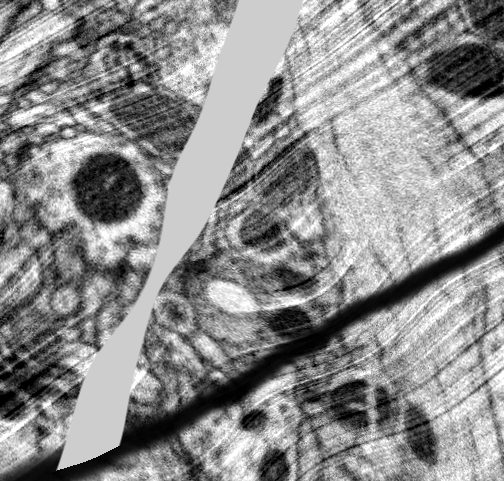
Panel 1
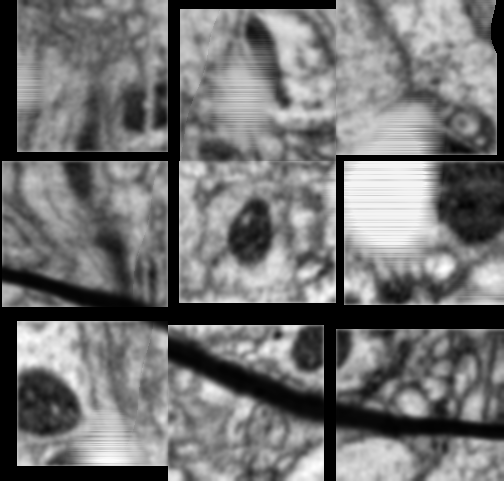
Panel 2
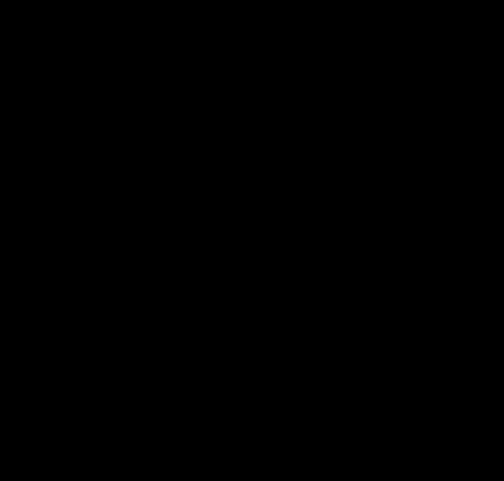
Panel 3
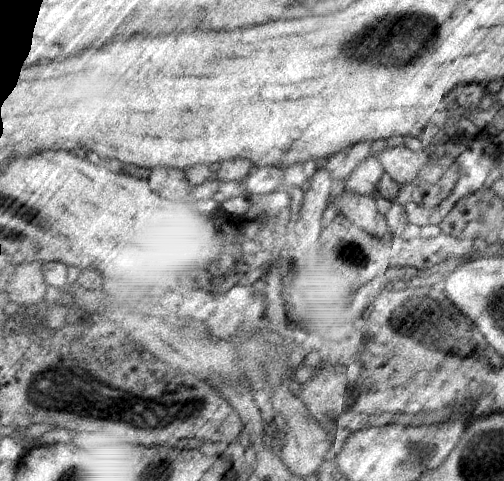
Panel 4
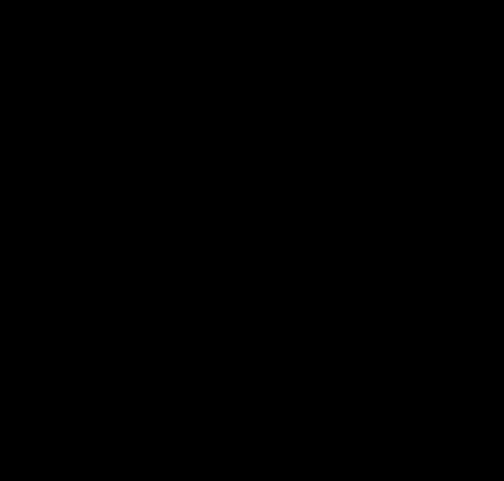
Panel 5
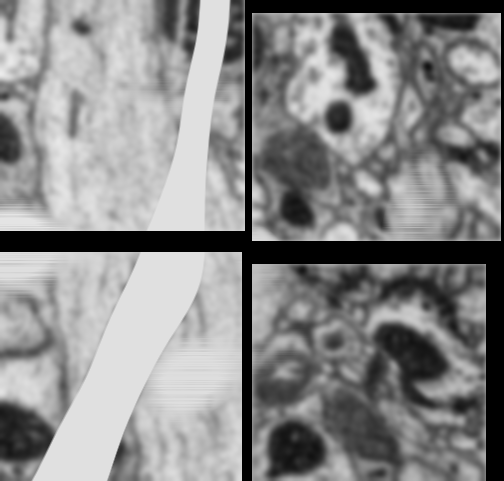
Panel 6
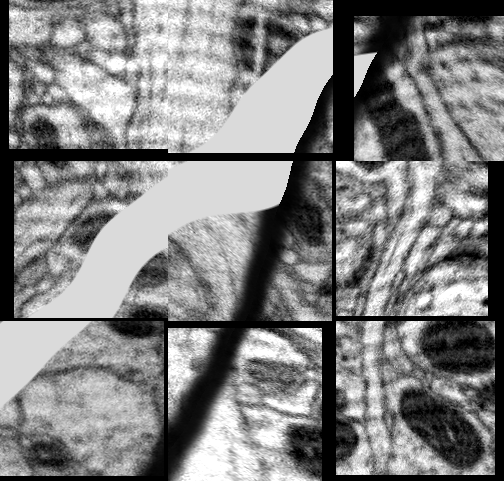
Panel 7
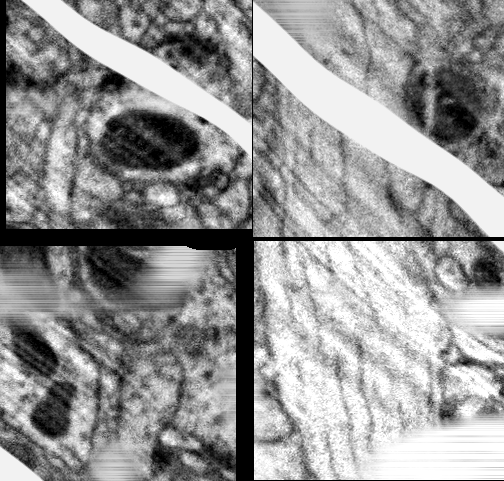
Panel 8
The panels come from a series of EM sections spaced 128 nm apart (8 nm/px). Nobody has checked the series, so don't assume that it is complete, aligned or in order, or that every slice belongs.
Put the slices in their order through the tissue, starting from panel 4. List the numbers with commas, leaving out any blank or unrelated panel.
4, 2, 1, 6, 8, 7

